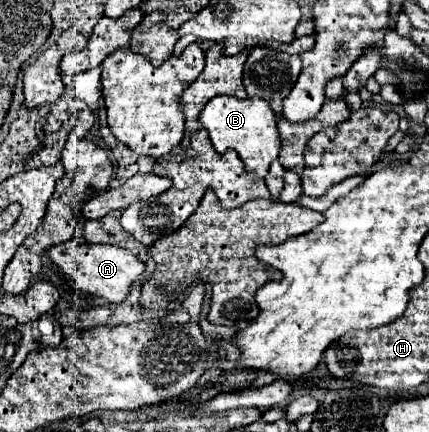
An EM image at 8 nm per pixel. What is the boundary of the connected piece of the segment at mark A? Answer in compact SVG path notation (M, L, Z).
M77 231L69 241L53 245L47 255L75 282L78 291L103 297L111 303L121 303L129 295L131 283L145 271L145 263L139 261L131 251L115 245L89 245L81 239L81 231Z

